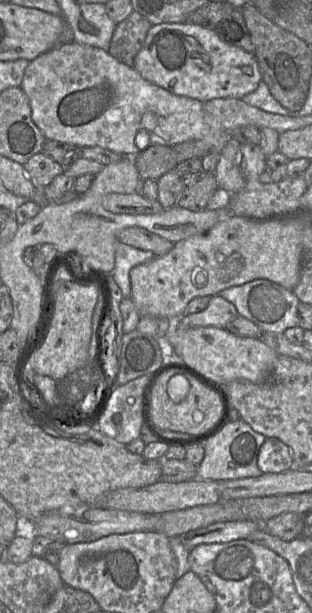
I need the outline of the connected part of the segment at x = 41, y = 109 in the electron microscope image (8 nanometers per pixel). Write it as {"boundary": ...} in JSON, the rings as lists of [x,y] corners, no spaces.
{"boundary":[[[75,42],[59,44],[51,51],[48,51],[30,61],[23,75],[21,88],[28,97],[31,107],[31,118],[42,131],[47,140],[73,144],[77,147],[99,146],[126,156],[135,156],[141,151],[154,145],[172,147],[176,144],[191,140],[202,140],[209,145],[210,153],[220,154],[230,139],[229,132],[221,129],[220,127],[209,124],[209,122],[205,119],[203,102],[193,98],[173,94],[170,91],[145,80],[133,67],[121,63],[107,51],[89,45]]]}

